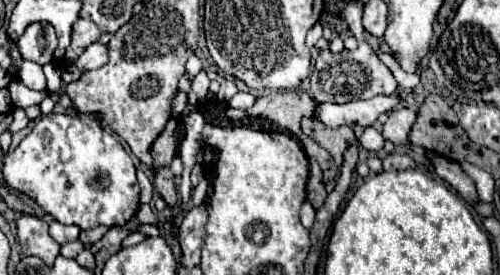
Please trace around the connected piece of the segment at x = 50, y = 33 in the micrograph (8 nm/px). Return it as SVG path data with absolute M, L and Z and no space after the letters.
M46 22L30 24L24 30L24 34L18 38L20 54L26 60L32 60L32 62L36 62L40 66L52 62L56 46L58 46L58 38L56 38L54 26L46 24Z

